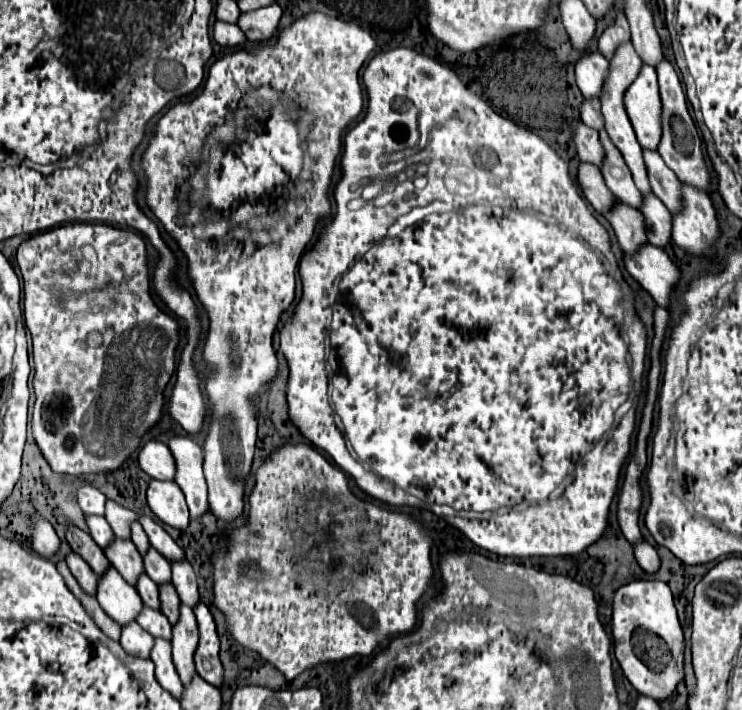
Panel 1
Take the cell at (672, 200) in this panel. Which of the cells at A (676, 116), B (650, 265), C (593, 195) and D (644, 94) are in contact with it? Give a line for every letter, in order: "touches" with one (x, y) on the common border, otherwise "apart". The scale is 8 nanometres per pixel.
A: touches (668, 166)
B: apart
C: apart
D: touches (649, 148)

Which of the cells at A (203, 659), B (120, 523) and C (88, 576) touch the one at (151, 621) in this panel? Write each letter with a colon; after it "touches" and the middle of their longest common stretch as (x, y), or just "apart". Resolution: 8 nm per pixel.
A: apart
B: apart
C: apart

